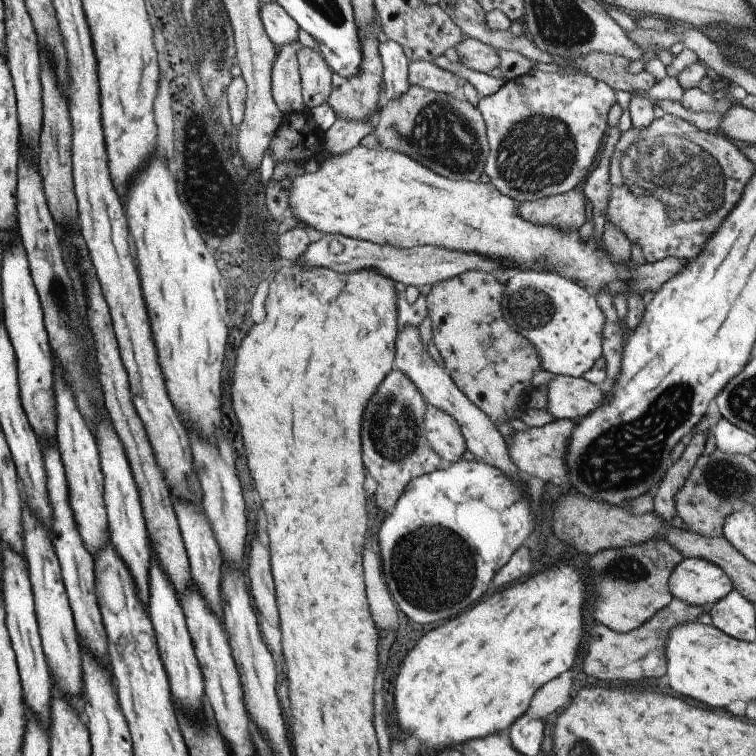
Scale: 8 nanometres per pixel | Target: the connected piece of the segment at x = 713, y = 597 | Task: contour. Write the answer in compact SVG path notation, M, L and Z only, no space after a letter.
M689 557L670 576L670 592L674 599L692 606L709 606L734 590L730 576L716 564L702 558Z

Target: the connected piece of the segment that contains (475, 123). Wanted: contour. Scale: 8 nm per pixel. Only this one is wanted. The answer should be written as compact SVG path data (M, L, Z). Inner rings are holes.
M410 85L408 92L396 100L380 104L374 117L374 132L382 149L407 154L436 174L450 180L478 182L490 154L486 124L479 108L468 100L459 100L448 93Z

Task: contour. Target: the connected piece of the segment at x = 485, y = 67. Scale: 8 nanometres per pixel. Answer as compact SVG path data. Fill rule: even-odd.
M466 37L455 46L455 49L459 61L472 70L488 73L500 66L498 49L479 40Z

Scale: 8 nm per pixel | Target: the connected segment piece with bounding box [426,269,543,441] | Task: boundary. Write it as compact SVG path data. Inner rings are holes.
M510 269L498 274L468 270L436 283L426 297L433 340L445 369L466 398L490 417L505 441L515 433L510 421L520 419L529 409L520 396L531 390L534 372L543 370L536 348L504 320L500 308L500 298L513 273Z

